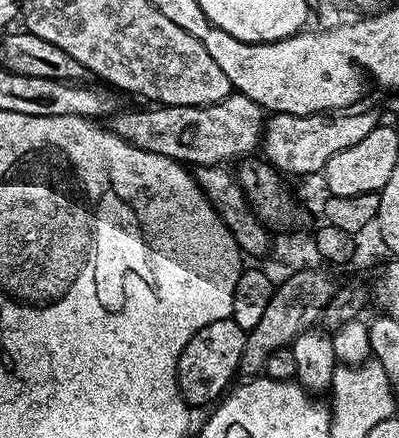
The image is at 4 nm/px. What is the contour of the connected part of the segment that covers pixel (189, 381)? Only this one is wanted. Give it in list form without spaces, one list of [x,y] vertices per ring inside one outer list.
[[[230,317],[226,320],[214,320],[214,324],[206,324],[198,332],[194,332],[194,336],[190,336],[186,348],[182,348],[176,369],[180,394],[189,407],[204,406],[212,401],[215,403],[233,385],[232,377],[237,377],[240,368],[245,333]]]

